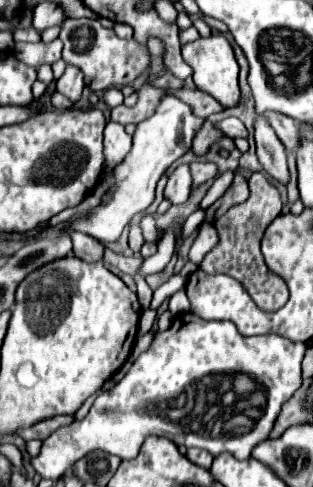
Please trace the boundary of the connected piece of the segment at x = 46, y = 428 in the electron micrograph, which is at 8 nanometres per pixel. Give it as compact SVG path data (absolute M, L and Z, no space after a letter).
M54 416L54 418L50 418L50 420L44 420L44 422L34 424L34 426L28 428L28 430L20 430L18 434L20 434L26 442L32 440L32 438L44 440L50 432L54 432L54 430L66 426L66 424L72 424L72 422L74 422L74 416Z

